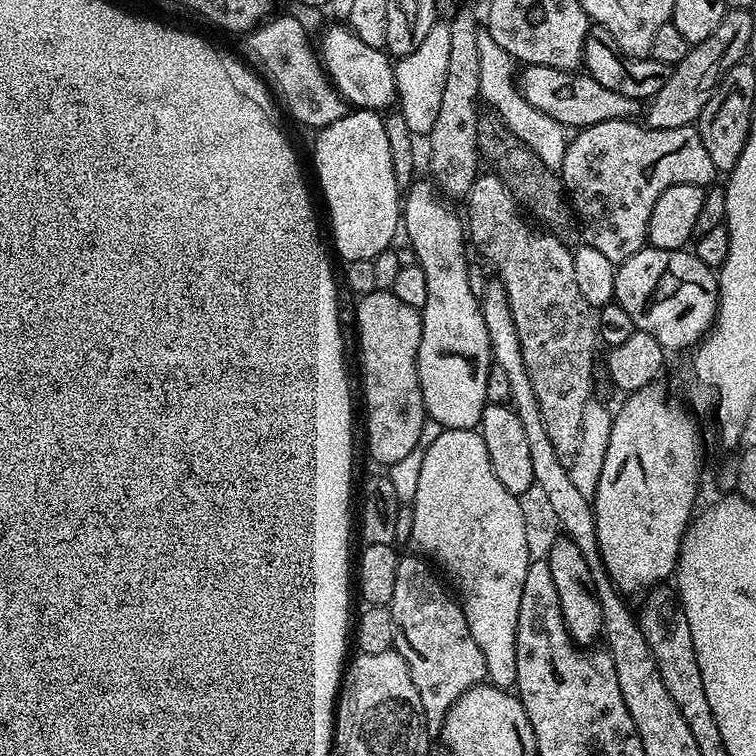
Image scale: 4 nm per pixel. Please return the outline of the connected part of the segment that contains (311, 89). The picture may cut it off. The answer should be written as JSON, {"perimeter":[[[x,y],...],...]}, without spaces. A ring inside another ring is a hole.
{"perimeter":[[[295,15],[275,16],[257,24],[247,33],[248,52],[253,60],[251,63],[262,73],[268,88],[275,93],[278,100],[280,95],[285,110],[298,123],[319,130],[338,122],[338,118],[345,116],[350,108],[324,71],[321,57],[310,35],[306,30],[302,30]]]}

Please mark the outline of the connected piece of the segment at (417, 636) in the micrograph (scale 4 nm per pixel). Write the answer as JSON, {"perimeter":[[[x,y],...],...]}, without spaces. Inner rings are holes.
{"perimeter":[[[411,555],[400,556],[398,578],[394,578],[390,605],[396,627],[394,650],[402,654],[406,666],[410,666],[410,678],[414,678],[414,690],[418,690],[418,698],[422,698],[429,733],[436,734],[443,729],[452,703],[462,698],[466,690],[485,683],[488,671],[486,658],[482,658],[482,650],[478,650],[478,642],[474,642],[474,634],[470,634],[463,607],[448,597],[447,590],[440,585],[441,577],[428,569],[429,561]]]}

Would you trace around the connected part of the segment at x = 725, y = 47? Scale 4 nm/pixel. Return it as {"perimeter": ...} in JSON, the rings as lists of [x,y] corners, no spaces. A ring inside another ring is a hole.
{"perimeter":[[[733,8],[725,11],[722,22],[710,38],[701,44],[689,47],[686,58],[678,62],[669,71],[668,81],[658,94],[647,101],[647,127],[650,128],[687,128],[690,122],[700,119],[702,106],[710,98],[712,89],[718,87],[721,78],[730,70],[730,66],[741,63],[752,44],[752,15],[743,8]]]}

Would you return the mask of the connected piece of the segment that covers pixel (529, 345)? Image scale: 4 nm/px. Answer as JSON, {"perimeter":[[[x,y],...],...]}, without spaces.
{"perimeter":[[[491,170],[477,175],[474,186],[466,197],[466,203],[467,235],[471,243],[472,240],[476,243],[477,250],[488,259],[487,267],[496,271],[495,279],[506,290],[510,314],[514,318],[518,342],[522,346],[522,358],[526,362],[526,374],[530,374],[534,394],[538,394],[538,410],[542,410],[542,422],[546,426],[546,434],[550,434],[554,454],[558,454],[562,461],[571,462],[574,454],[578,454],[578,442],[582,438],[582,410],[586,410],[586,402],[594,396],[592,367],[596,364],[596,348],[598,349],[596,312],[582,296],[577,279],[574,278],[573,249],[567,248],[564,245],[567,243],[551,231],[535,232],[531,228],[533,225],[529,217],[512,196],[512,191]]]}

